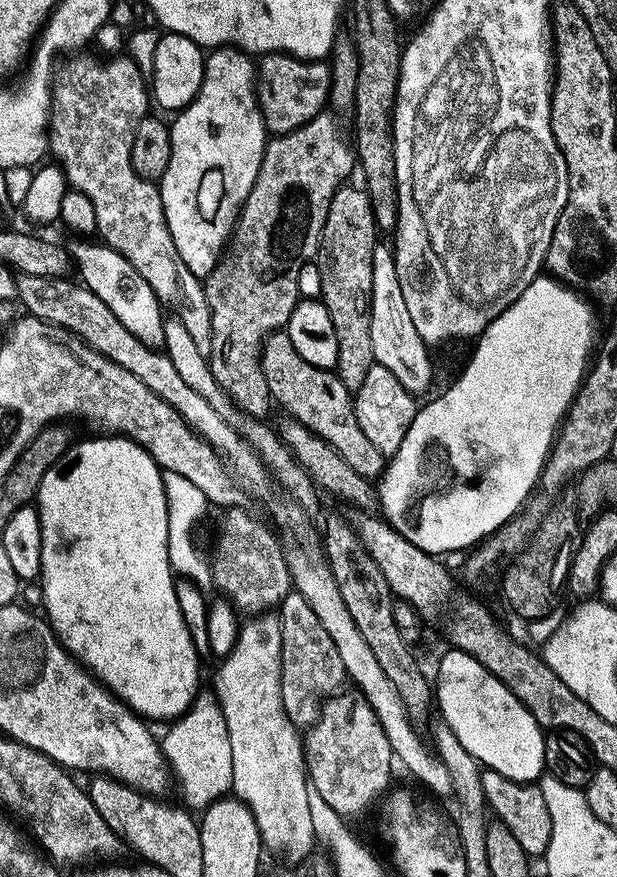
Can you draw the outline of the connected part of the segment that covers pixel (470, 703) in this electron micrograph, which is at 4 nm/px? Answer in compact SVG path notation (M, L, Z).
M448 650L448 653L444 656L444 661L440 664L440 677L435 677L434 680L434 700L438 705L438 712L442 715L443 723L448 724L450 730L458 736L458 741L462 742L462 746L466 748L476 759L477 763L483 766L489 772L497 772L502 774L506 778L510 778L514 782L519 784L536 784L537 781L545 775L546 772L546 732L545 729L540 727L540 723L533 718L530 714L530 710L527 706L520 701L515 694L507 688L507 686L501 682L494 674L490 674L490 670L486 670L486 666L482 666L477 660L470 654L465 652L457 652L455 650Z

